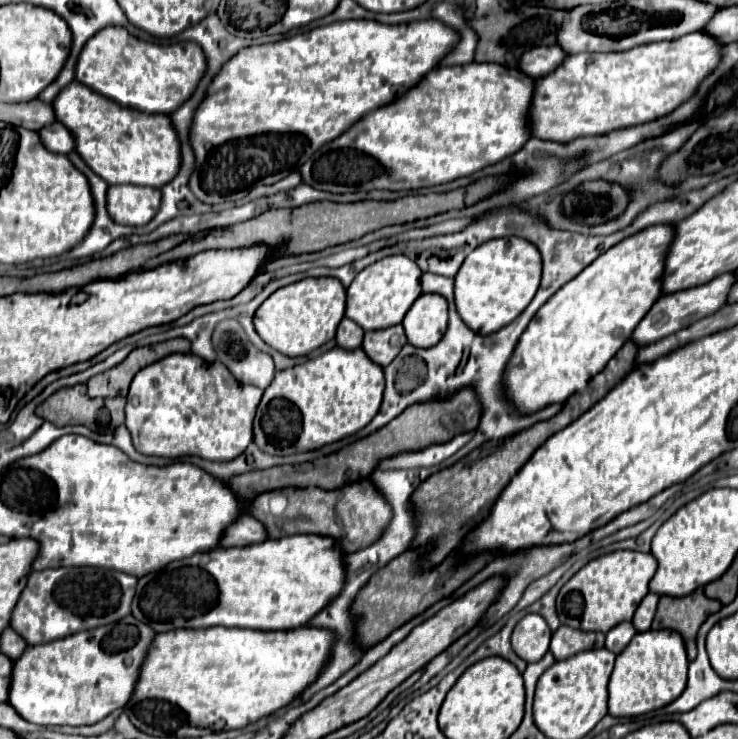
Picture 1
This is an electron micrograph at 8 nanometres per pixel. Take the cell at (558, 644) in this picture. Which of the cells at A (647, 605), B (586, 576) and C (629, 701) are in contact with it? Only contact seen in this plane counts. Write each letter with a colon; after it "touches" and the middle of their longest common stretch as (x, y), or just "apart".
A: apart
B: touches (582, 629)
C: apart

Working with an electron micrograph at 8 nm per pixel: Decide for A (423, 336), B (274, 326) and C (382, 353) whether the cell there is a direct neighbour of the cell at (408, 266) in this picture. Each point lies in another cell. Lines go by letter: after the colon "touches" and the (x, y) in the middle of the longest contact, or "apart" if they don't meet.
A: touches (409, 308)
B: touches (345, 302)
C: touches (383, 328)

